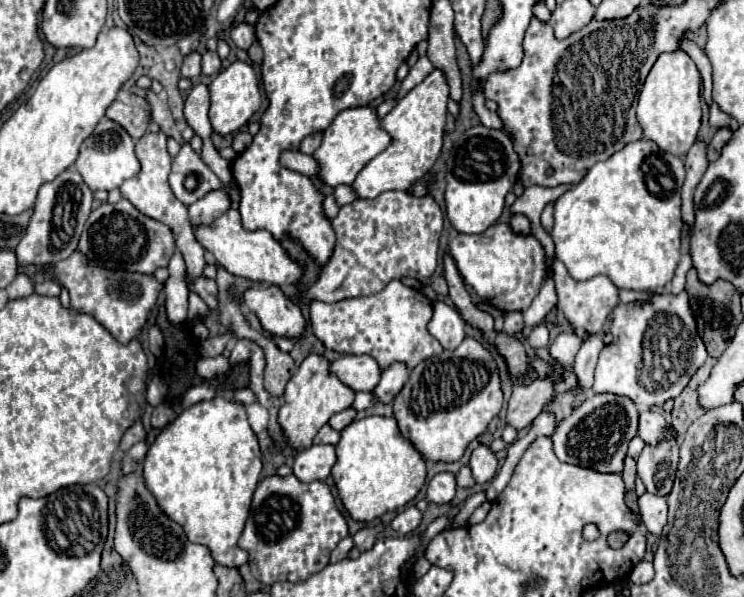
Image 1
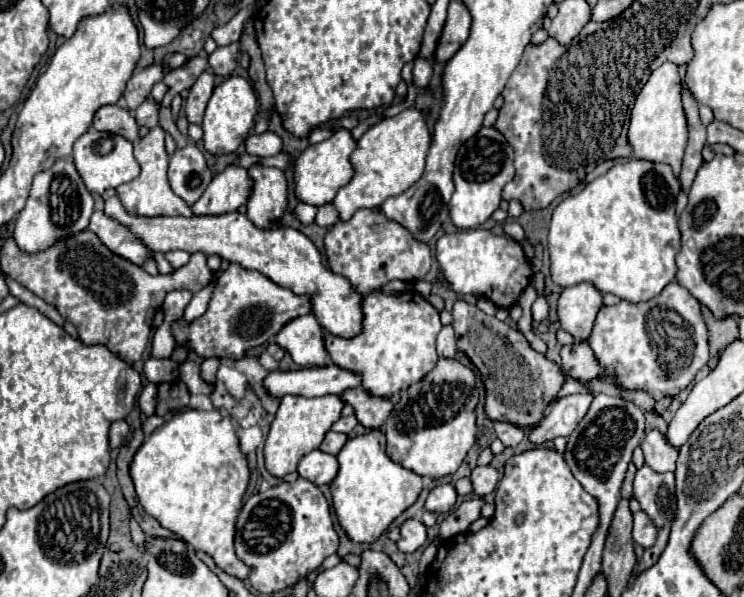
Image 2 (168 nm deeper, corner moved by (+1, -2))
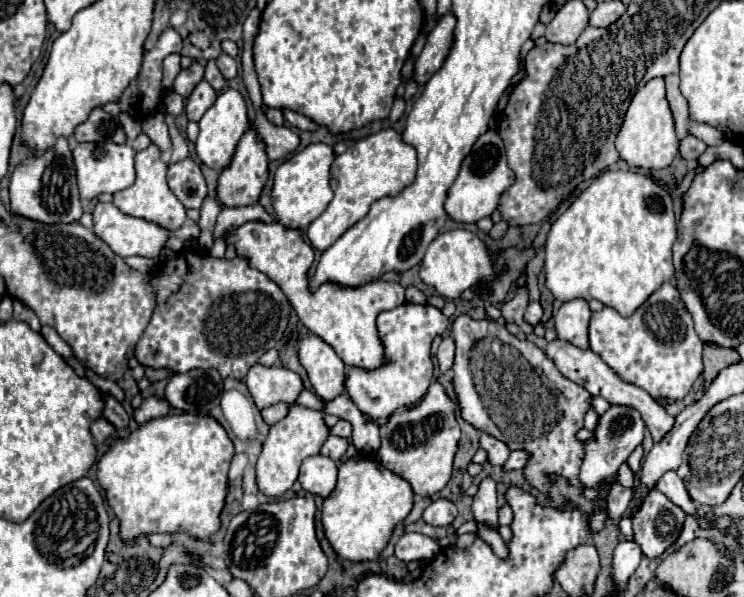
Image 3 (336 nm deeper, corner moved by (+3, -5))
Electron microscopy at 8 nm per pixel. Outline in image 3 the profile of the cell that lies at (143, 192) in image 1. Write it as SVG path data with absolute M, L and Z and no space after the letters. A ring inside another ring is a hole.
M150 144L146 150L136 154L134 164L136 164L136 182L114 194L114 206L118 206L128 216L144 218L158 226L182 226L186 222L186 208L166 184L168 166L160 160L160 150L154 144Z

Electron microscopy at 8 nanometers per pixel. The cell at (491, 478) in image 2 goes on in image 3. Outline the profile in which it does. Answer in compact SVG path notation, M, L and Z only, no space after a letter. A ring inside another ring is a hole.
M492 478L482 480L478 494L474 496L474 504L472 504L472 514L474 514L474 522L476 524L486 524L488 528L496 530L500 528L498 524L498 502L496 502L496 484Z

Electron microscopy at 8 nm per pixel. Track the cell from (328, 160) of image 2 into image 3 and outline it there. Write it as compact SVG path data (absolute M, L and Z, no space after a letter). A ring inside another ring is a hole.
M310 144L302 152L296 152L290 160L280 164L274 174L272 186L272 208L274 218L288 230L306 230L330 204L332 188L328 186L330 164L334 162L334 152L328 144Z

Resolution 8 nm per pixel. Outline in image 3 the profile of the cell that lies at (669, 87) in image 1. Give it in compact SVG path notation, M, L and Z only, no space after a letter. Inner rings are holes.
M662 78L650 80L644 88L640 88L634 94L634 98L624 114L622 128L616 136L616 150L630 168L642 168L642 170L666 168L678 154L678 138L674 132L674 118L672 118L668 100L666 100L666 90L664 90Z

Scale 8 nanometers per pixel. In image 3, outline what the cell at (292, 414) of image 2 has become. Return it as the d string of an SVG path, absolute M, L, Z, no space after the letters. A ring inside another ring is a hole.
M292 404L290 412L286 418L282 418L278 424L270 426L270 434L262 446L262 452L256 462L256 484L258 490L270 498L280 498L284 496L296 482L298 478L298 468L304 458L316 456L328 438L330 430L326 428L322 420L320 410L310 410L298 404Z

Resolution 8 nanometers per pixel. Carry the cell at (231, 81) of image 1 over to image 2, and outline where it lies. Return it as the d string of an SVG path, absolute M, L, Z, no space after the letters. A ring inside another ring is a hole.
M230 75L226 81L222 81L218 87L214 87L214 93L208 101L206 115L202 121L204 147L212 155L234 153L238 149L238 145L248 137L250 129L254 127L256 113L258 113L258 97L256 97L250 81L240 75Z

